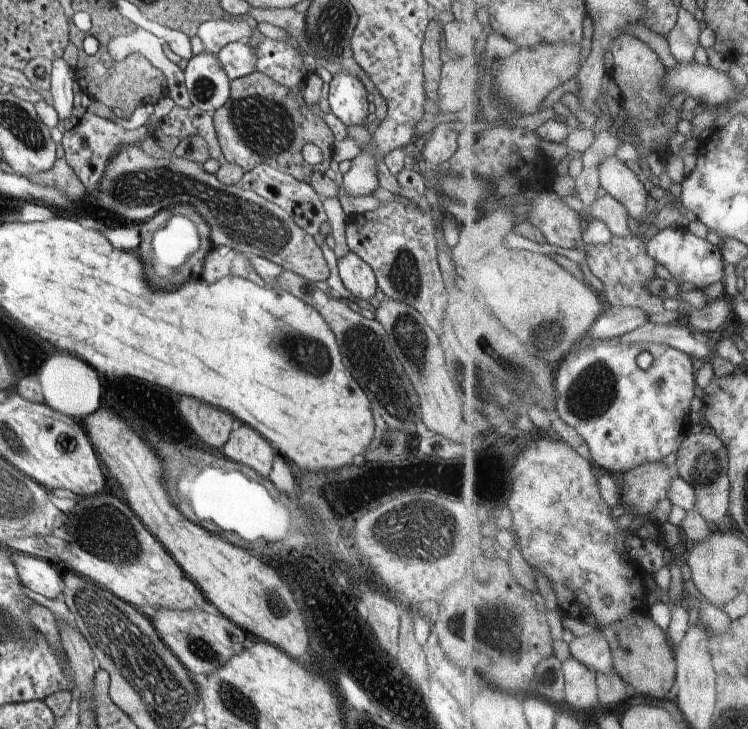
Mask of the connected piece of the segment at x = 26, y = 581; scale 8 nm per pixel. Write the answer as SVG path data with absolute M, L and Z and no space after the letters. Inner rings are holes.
M11 550L18 580L34 592L54 600L63 594L62 570L47 560Z

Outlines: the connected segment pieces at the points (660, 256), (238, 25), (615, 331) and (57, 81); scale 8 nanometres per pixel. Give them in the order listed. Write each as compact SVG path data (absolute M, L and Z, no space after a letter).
M678 225L676 229L666 229L649 241L650 254L658 259L660 264L667 267L676 279L686 282L692 282L698 288L706 288L712 286L716 282L721 282L726 278L726 268L729 262L725 257L723 248L712 244L710 240L700 238L696 234L692 234L688 227Z
M226 18L203 22L196 34L202 40L203 52L217 54L231 42L249 39L253 30L244 20Z
M611 306L591 330L595 341L623 337L652 321L650 314L638 306Z
M63 58L52 62L51 94L54 100L54 110L59 118L70 118L73 110L73 96L76 90L75 71Z

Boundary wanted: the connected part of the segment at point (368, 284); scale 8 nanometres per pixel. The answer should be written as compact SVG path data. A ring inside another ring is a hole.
M349 251L344 258L337 260L339 278L348 292L358 300L370 300L378 290L374 271L358 254Z

